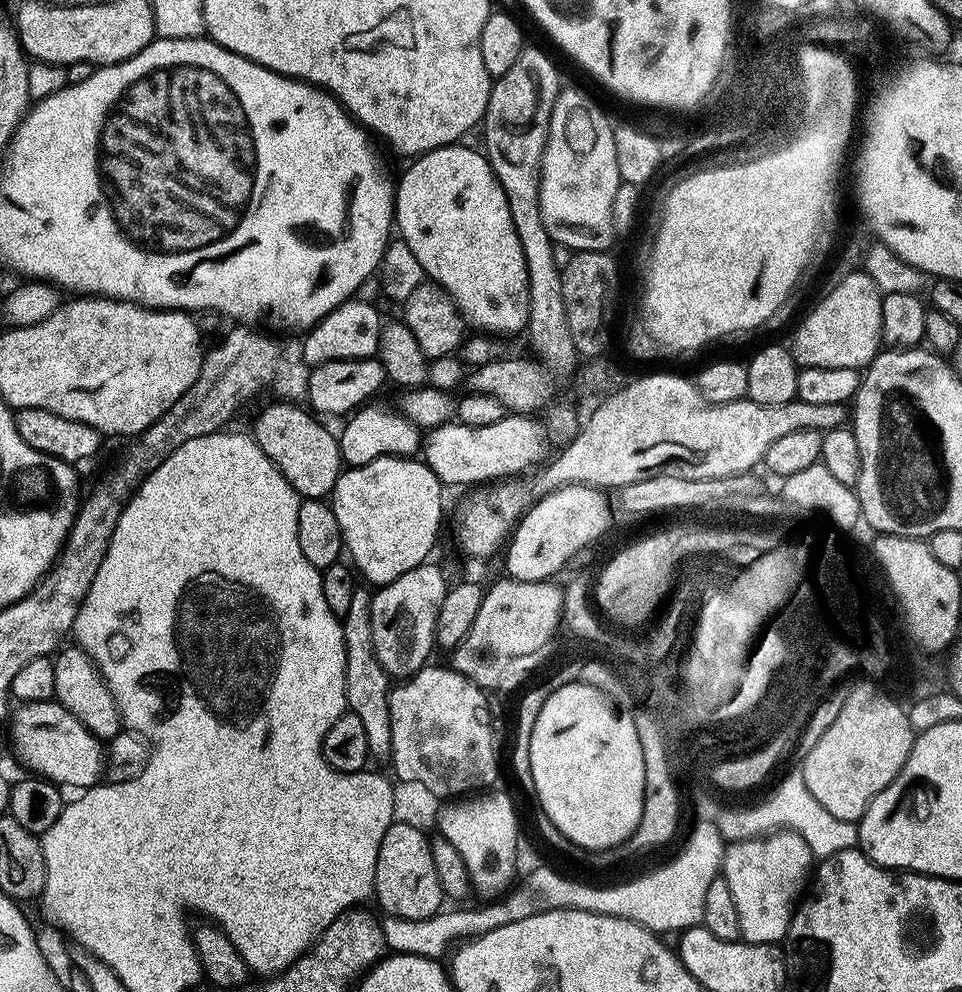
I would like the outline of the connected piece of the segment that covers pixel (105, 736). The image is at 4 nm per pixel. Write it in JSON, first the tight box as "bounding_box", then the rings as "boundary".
{"bounding_box":[54,647,122,742],"boundary":[[[65,647],[54,660],[56,665],[54,670],[54,700],[70,714],[74,714],[74,718],[78,722],[82,722],[82,726],[87,732],[92,733],[97,741],[108,742],[122,731],[120,712],[116,709],[116,703],[110,694],[108,684],[104,681],[102,673],[97,670],[96,663],[85,654],[83,648],[71,647],[68,649]]]}

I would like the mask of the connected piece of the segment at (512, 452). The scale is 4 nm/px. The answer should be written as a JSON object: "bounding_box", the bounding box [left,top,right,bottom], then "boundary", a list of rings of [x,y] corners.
{"bounding_box":[422,414,546,486],"boundary":[[[505,414],[504,417],[501,418],[500,421],[494,422],[493,425],[488,426],[478,426],[477,428],[472,428],[470,425],[462,424],[459,422],[449,422],[447,424],[443,424],[440,428],[433,428],[431,431],[427,433],[426,439],[422,444],[422,456],[426,461],[429,468],[431,468],[432,473],[438,477],[441,482],[441,485],[448,486],[448,484],[476,484],[472,486],[480,486],[485,482],[496,482],[501,478],[516,478],[519,472],[524,472],[527,470],[531,464],[536,464],[539,462],[540,458],[544,454],[544,446],[546,447],[546,439],[545,433],[541,428],[539,423],[536,424],[532,421],[533,417],[528,414]]]}

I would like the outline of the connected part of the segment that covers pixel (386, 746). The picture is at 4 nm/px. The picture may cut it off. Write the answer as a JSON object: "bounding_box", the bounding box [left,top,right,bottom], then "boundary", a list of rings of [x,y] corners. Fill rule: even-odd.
{"bounding_box":[343,588,392,758],"boundary":[[[357,588],[354,592],[353,601],[350,602],[350,611],[347,616],[343,617],[344,625],[343,638],[346,642],[346,686],[347,686],[347,702],[349,711],[358,715],[362,726],[365,727],[366,746],[369,753],[373,757],[384,756],[384,758],[392,755],[392,735],[390,734],[390,712],[389,698],[391,696],[392,684],[390,677],[381,663],[377,660],[377,654],[373,644],[373,628],[372,628],[372,599],[369,589]]]}

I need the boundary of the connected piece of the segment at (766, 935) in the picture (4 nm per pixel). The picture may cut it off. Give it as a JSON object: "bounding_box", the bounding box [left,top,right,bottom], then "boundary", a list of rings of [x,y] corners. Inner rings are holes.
{"bounding_box":[722,830,814,945],"boundary":[[[776,830],[759,838],[740,838],[725,851],[722,879],[730,886],[730,894],[734,894],[740,935],[745,941],[771,945],[783,941],[813,868],[814,857],[806,842],[797,832],[787,830]]]}

